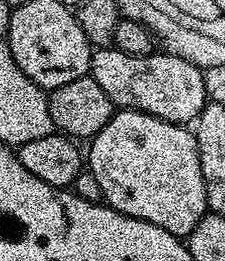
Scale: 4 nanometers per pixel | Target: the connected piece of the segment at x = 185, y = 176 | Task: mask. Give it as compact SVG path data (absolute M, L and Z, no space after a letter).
M118 109L111 120L99 128L88 146L87 170L99 180L104 201L120 214L135 220L147 220L147 224L155 224L155 228L163 228L163 232L171 232L171 236L185 240L209 210L203 168L199 168L199 148L188 125L159 120L138 110Z

